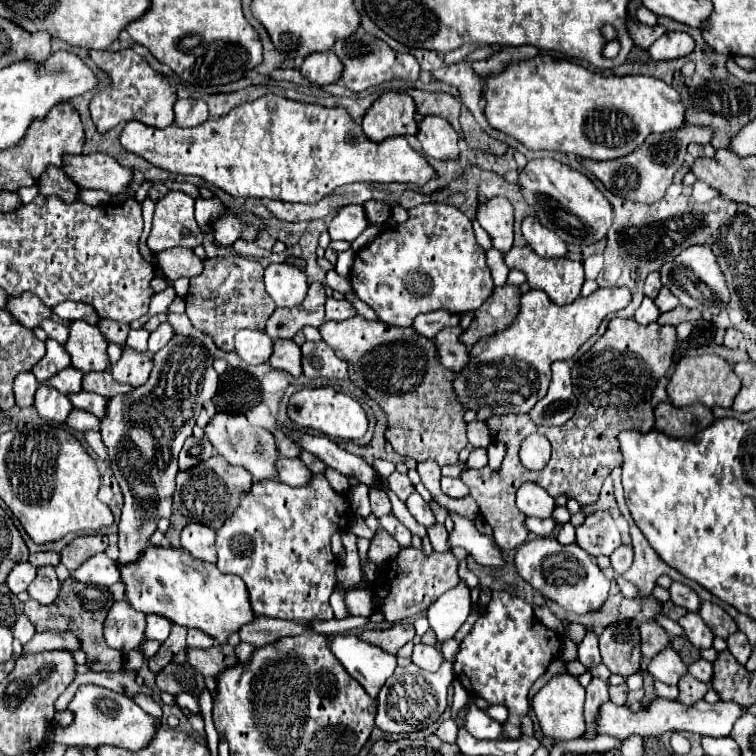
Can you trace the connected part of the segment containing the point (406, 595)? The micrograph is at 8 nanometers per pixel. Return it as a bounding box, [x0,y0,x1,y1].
[376,547,458,623]

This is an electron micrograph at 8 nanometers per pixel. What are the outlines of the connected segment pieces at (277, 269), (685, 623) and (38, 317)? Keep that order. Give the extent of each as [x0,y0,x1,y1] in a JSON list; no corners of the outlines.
[[264,263,308,307],[678,613,712,649],[8,293,52,329]]

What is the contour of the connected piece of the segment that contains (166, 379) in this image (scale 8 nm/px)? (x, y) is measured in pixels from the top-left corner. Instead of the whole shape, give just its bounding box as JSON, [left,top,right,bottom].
[100,335,218,565]

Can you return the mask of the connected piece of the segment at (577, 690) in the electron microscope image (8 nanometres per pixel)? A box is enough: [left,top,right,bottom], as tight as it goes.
[532,675,586,741]

